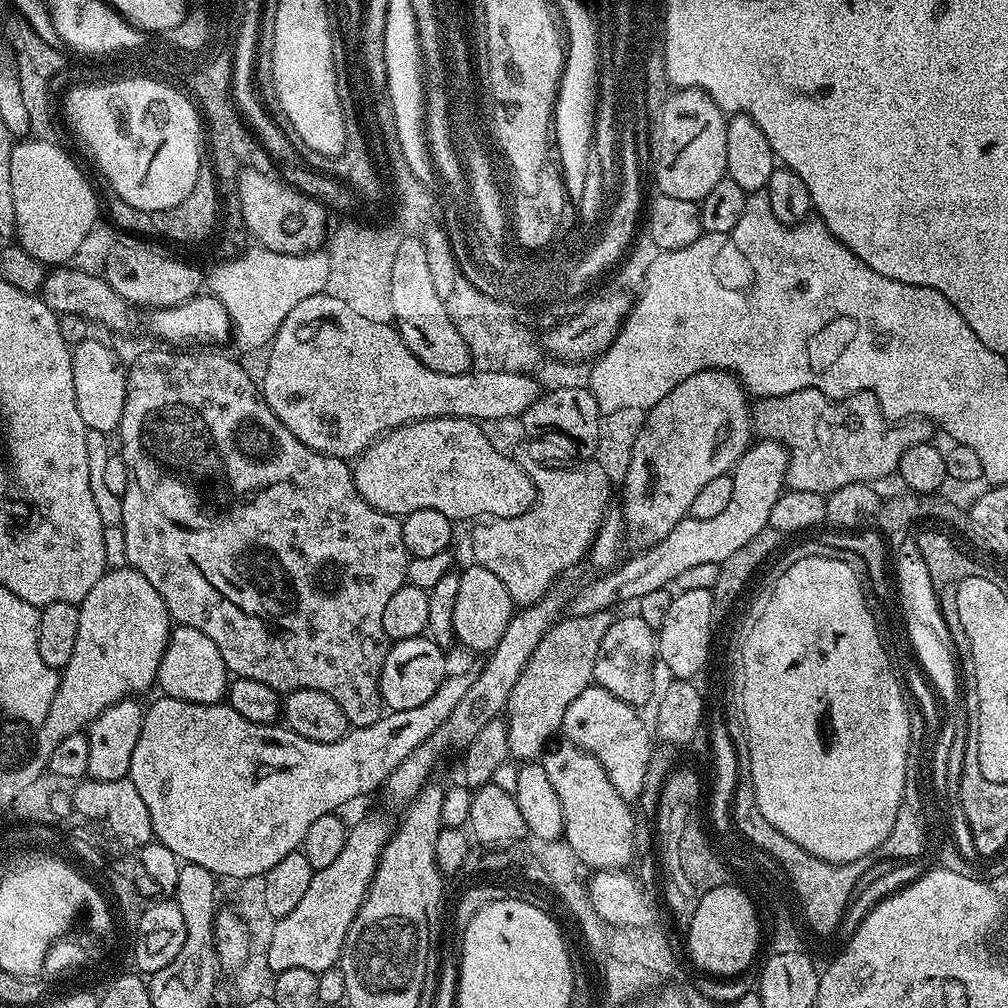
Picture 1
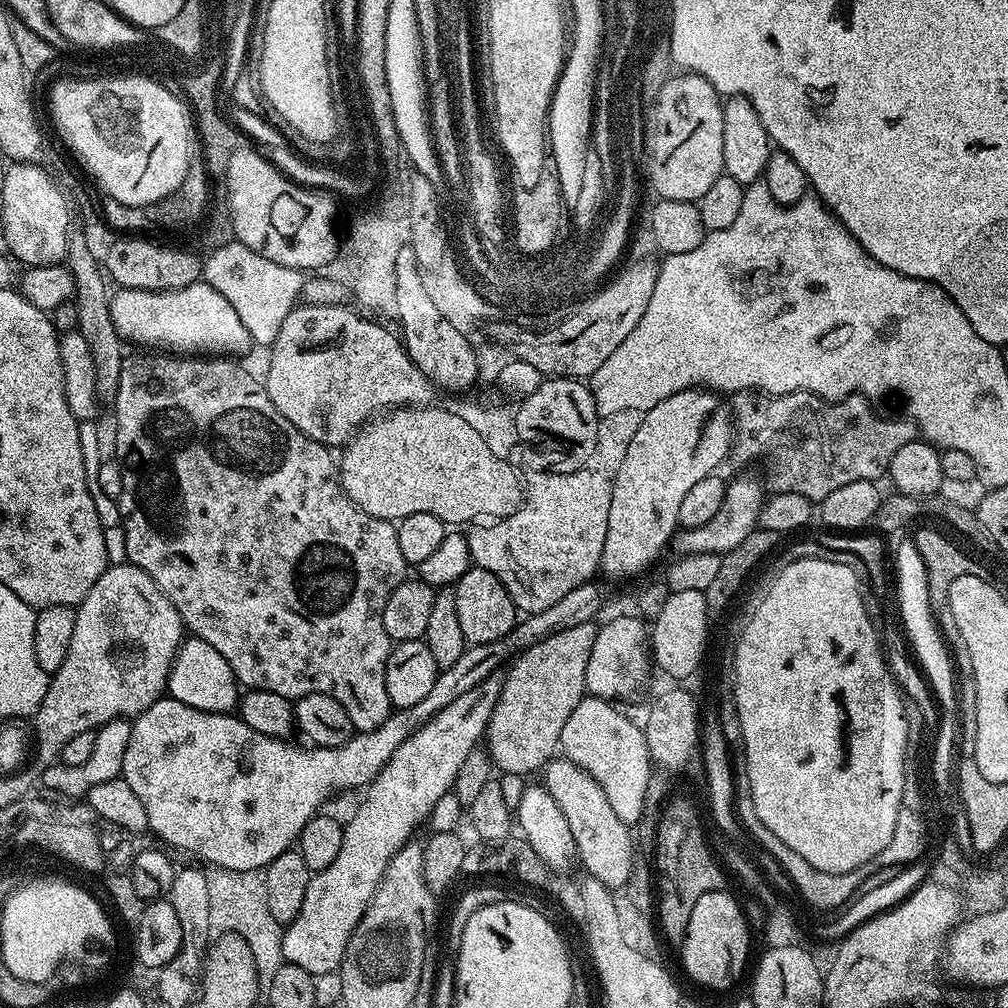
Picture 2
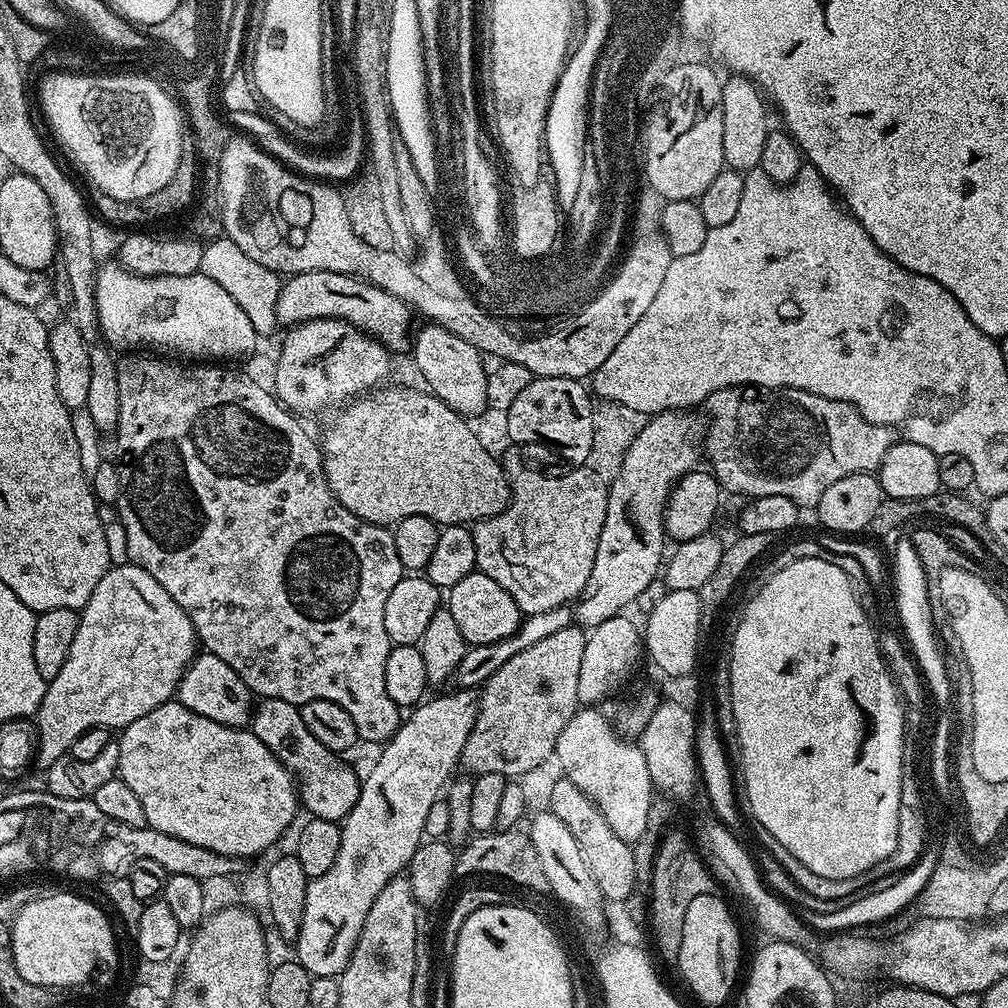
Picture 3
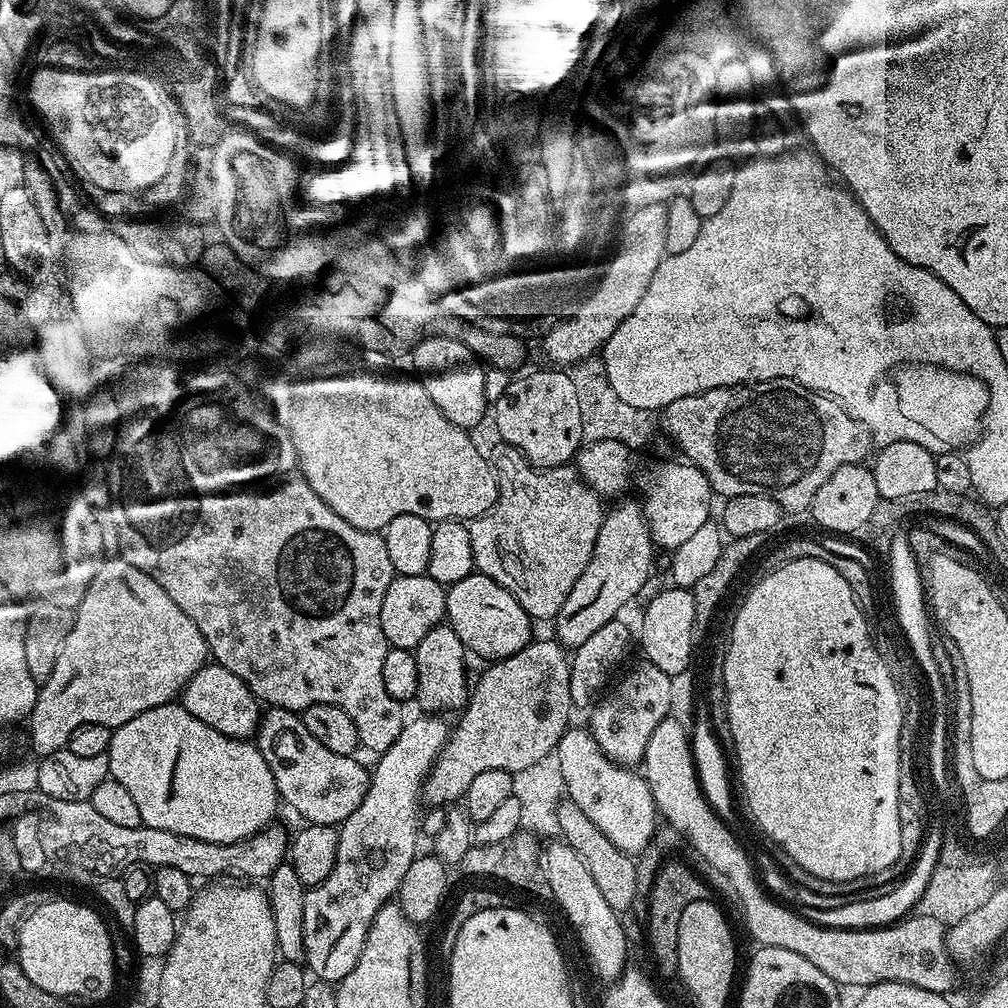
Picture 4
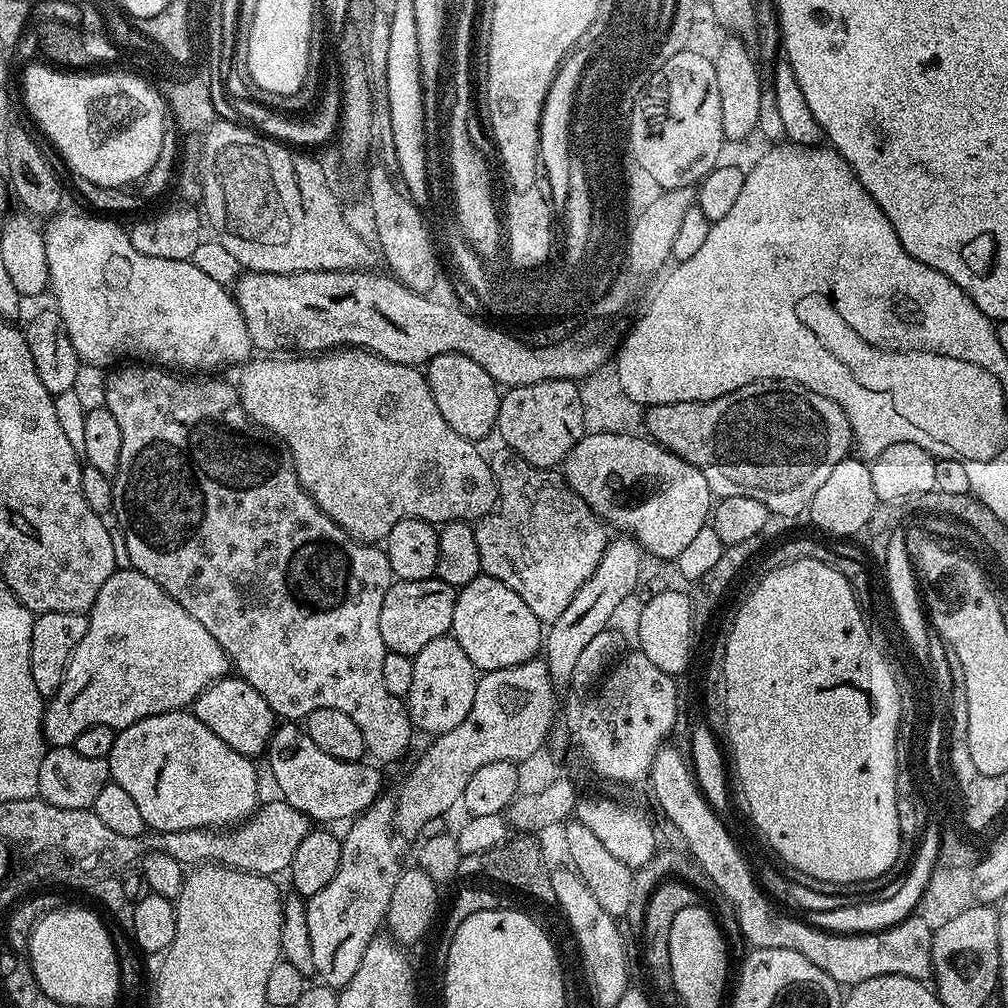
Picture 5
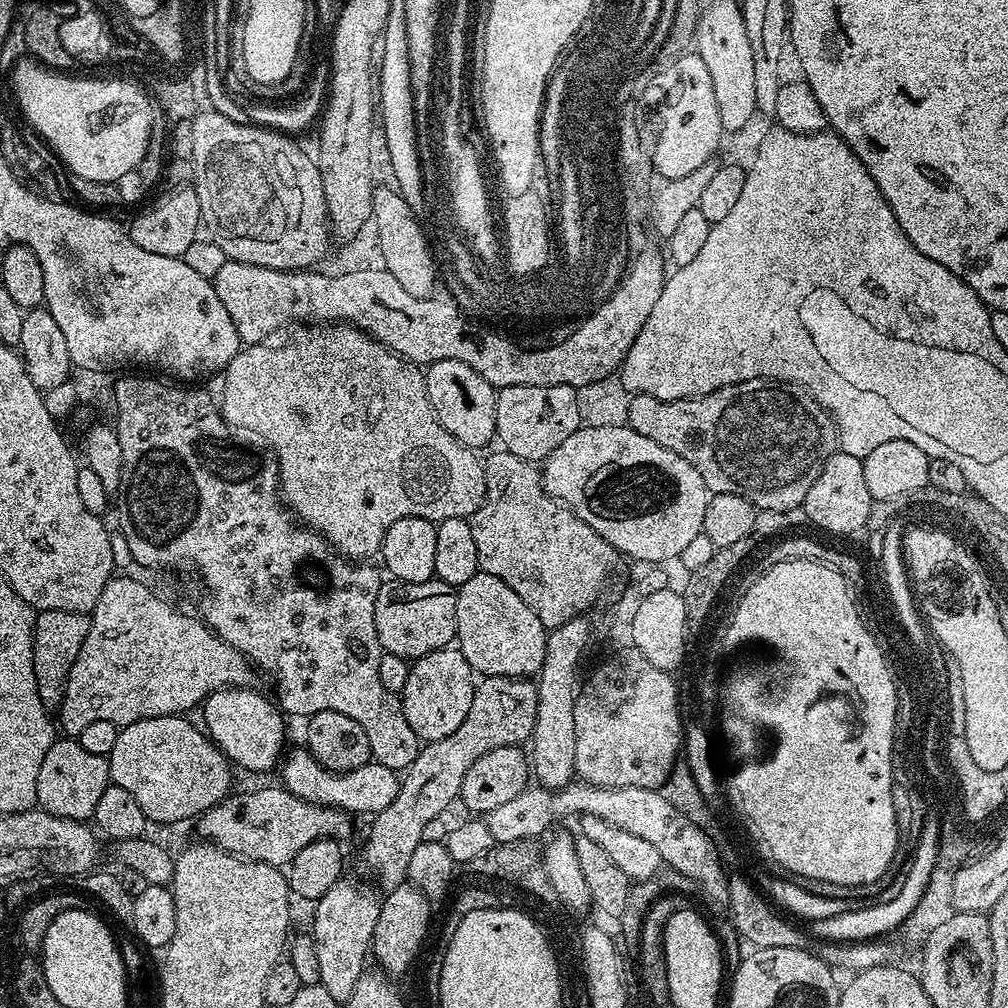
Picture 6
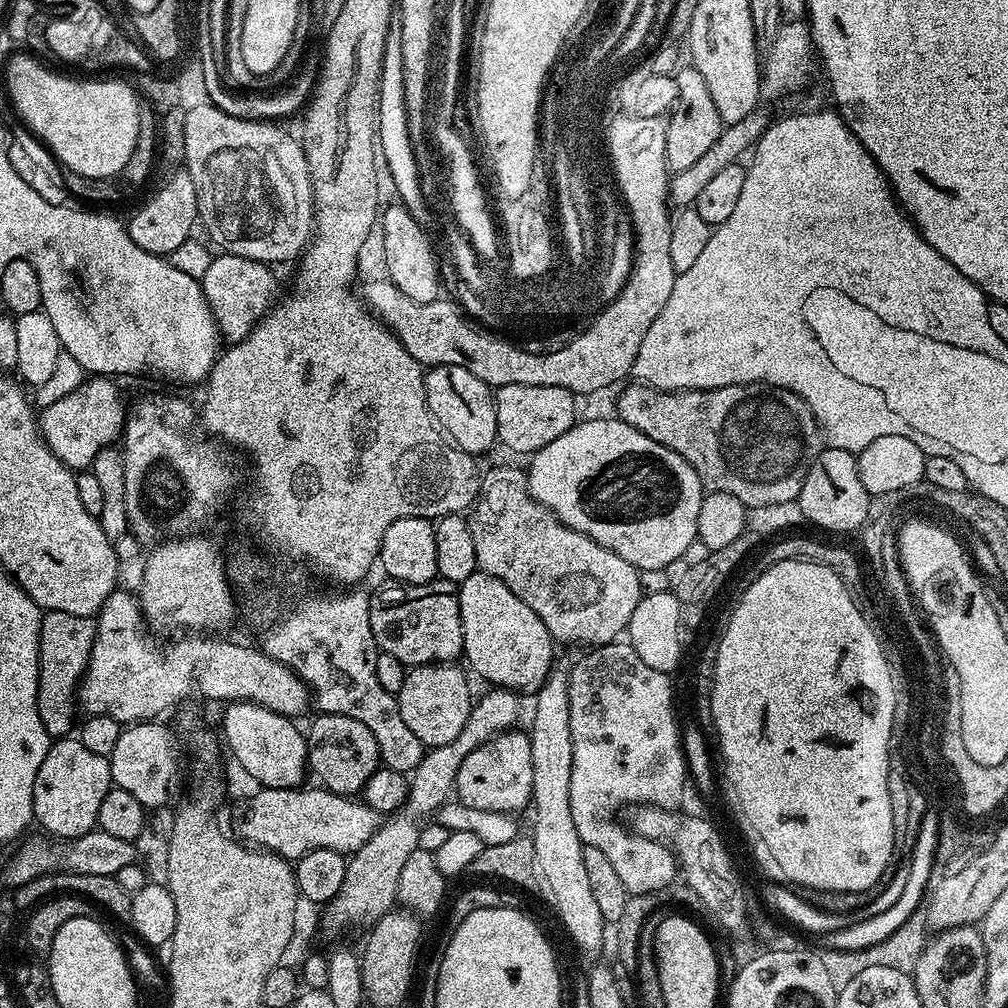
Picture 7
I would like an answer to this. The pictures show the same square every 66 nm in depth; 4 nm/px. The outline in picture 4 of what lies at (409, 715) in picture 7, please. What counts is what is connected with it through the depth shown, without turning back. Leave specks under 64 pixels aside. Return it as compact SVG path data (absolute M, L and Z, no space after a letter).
M442 622L420 645L414 649L418 662L418 690L415 703L421 704L423 711L428 714L459 713L467 705L470 695L470 680L468 684L468 660L462 638L454 634L452 625Z

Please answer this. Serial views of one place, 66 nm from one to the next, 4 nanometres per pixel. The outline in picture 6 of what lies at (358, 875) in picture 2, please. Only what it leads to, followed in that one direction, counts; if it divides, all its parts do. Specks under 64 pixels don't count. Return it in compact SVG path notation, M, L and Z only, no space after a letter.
M341 878L337 884L330 886L326 894L322 894L320 900L315 901L312 912L312 929L310 935L318 950L318 974L320 984L330 990L330 994L335 1000L345 1001L354 994L354 986L358 986L358 978L366 971L367 960L370 960L370 949L372 947L372 935L374 925L378 923L380 913L381 893L375 887L371 888L368 884L359 884L356 880Z

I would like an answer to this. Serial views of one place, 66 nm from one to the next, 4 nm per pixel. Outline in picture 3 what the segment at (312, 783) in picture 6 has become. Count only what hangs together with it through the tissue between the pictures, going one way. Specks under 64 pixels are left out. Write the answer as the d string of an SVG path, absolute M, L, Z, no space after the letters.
M263 698L253 707L250 730L258 742L266 745L266 750L282 762L282 766L292 773L298 789L298 800L308 811L309 817L318 820L343 821L358 802L361 777L348 764L343 764L337 753L331 752L302 722L302 714L297 705L282 702L282 698Z

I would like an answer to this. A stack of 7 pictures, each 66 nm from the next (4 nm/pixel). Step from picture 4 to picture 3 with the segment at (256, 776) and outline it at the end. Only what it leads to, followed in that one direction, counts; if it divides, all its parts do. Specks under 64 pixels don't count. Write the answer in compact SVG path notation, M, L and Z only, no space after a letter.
M169 702L158 706L158 710L150 710L143 718L138 718L138 722L130 722L119 733L115 741L118 746L118 766L116 771L118 778L130 786L130 791L138 798L138 803L142 805L142 811L146 813L146 825L154 830L162 830L162 834L171 834L174 838L182 838L182 842L190 842L190 846L202 846L202 850L214 850L214 854L219 856L235 856L237 858L249 858L256 856L259 852L267 850L271 844L276 844L280 840L280 835L292 824L292 819L298 812L298 789L295 779L288 769L266 750L266 745L258 742L258 738L248 728L231 728L222 726L222 722L210 722L210 718L202 718L202 714L194 714L194 710L186 710L179 702Z

